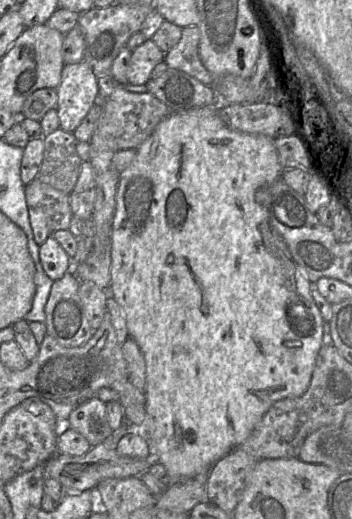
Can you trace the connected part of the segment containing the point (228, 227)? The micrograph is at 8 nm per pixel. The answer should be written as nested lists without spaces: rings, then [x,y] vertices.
[[[205,106],[193,108],[179,113],[170,113],[154,129],[153,133],[136,149],[136,157],[132,163],[119,174],[119,183],[116,193],[116,208],[113,217],[111,232],[111,284],[109,296],[114,298],[121,307],[129,332],[129,337],[133,338],[139,346],[146,364],[146,386],[145,386],[145,406],[147,418],[141,430],[151,445],[151,455],[164,465],[167,470],[167,483],[178,482],[183,479],[192,478],[200,473],[209,472],[212,466],[230,453],[233,449],[239,447],[253,432],[255,427],[261,421],[268,409],[277,401],[296,398],[303,395],[309,387],[312,373],[315,367],[316,358],[322,347],[322,329],[323,319],[316,307],[312,297],[311,290],[313,284],[308,280],[304,271],[295,264],[290,252],[277,231],[270,224],[270,214],[267,207],[258,204],[255,200],[255,194],[258,189],[268,186],[281,179],[283,168],[279,161],[278,152],[274,144],[274,139],[263,134],[247,134],[228,127],[218,116],[217,106]]]

